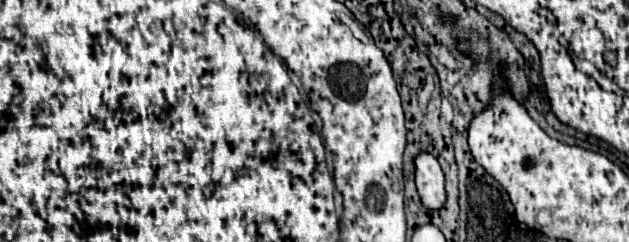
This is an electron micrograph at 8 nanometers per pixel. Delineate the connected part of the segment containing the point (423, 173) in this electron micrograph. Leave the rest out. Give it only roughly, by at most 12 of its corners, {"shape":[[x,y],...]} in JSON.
{"shape":[[428,152],[416,156],[416,186],[424,208],[444,208],[444,172]]}

